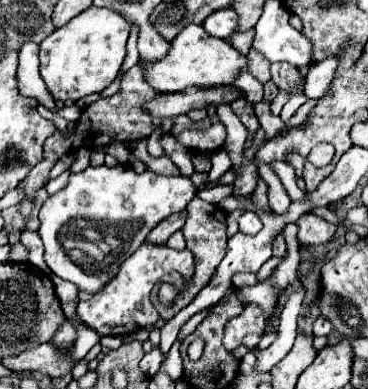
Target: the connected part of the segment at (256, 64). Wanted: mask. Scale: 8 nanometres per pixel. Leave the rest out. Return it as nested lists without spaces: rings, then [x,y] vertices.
[[[252,47],[250,48],[247,58],[249,60],[247,70],[251,75],[255,76],[259,82],[264,84],[271,79],[269,69],[271,64],[266,58]]]

